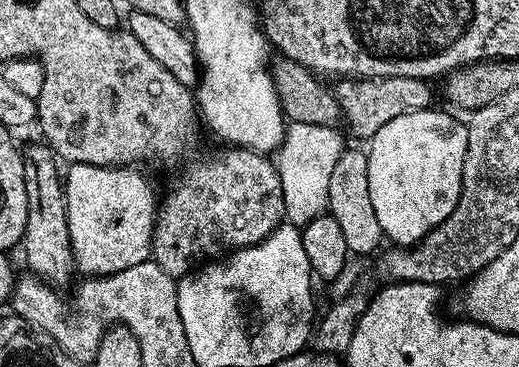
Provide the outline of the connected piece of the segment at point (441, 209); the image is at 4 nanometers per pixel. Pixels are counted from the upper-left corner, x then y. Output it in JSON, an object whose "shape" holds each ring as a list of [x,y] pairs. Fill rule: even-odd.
{"shape":[[[436,109],[410,112],[406,116],[398,116],[398,120],[390,120],[390,124],[382,124],[366,146],[370,200],[374,203],[374,213],[378,215],[378,224],[382,224],[384,238],[400,248],[416,245],[434,228],[438,228],[450,212],[454,212],[460,199],[468,127],[463,121],[451,118],[447,109]]]}

